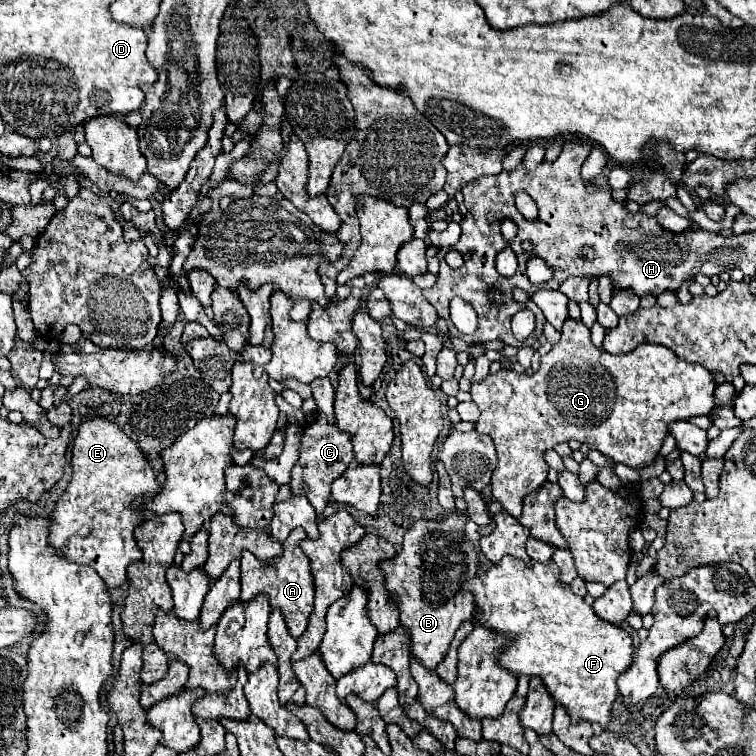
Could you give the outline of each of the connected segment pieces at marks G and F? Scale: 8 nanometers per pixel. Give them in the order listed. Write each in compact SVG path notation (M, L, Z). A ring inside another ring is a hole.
M567 319L563 323L561 341L553 345L551 353L541 357L541 367L533 375L517 375L511 369L501 369L497 375L487 375L483 381L471 383L473 401L481 409L475 431L489 435L497 449L497 471L493 471L491 479L493 499L499 501L509 515L519 519L523 497L547 481L549 465L543 461L545 451L559 443L569 443L571 439L587 443L591 449L613 459L613 463L627 467L651 463L663 445L671 421L687 421L711 413L715 407L715 387L717 379L711 371L679 359L663 345L639 345L631 353L611 355L591 343L589 327L581 321Z
M505 557L501 559L501 563L493 563L483 575L469 579L463 591L473 595L473 621L479 621L483 627L497 631L509 639L497 661L501 667L505 667L513 675L539 677L555 703L561 703L567 709L573 723L585 719L589 723L599 723L601 727L605 727L611 721L611 705L619 695L617 677L627 671L633 661L631 635L623 627L601 621L593 613L591 605L583 601L583 597L577 597L569 585L563 585L557 579L557 565L553 561L533 561L525 567L521 559Z

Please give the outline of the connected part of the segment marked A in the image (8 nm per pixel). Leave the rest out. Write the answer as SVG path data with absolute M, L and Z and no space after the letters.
M293 529L283 541L283 553L269 563L255 559L249 551L245 551L241 559L241 601L247 603L261 593L267 595L271 609L279 609L283 613L289 633L295 639L305 631L309 613L313 611L313 575L309 571L309 559L299 547L301 539L305 539L305 531Z

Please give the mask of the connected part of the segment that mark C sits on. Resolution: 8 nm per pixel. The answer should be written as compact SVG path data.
M317 413L315 421L309 427L305 427L301 437L301 457L291 471L291 483L289 483L291 493L305 495L309 503L315 507L315 511L321 513L329 503L331 483L345 473L351 459L353 459L353 447L351 447L349 435L341 433L335 425L329 425L325 415Z

